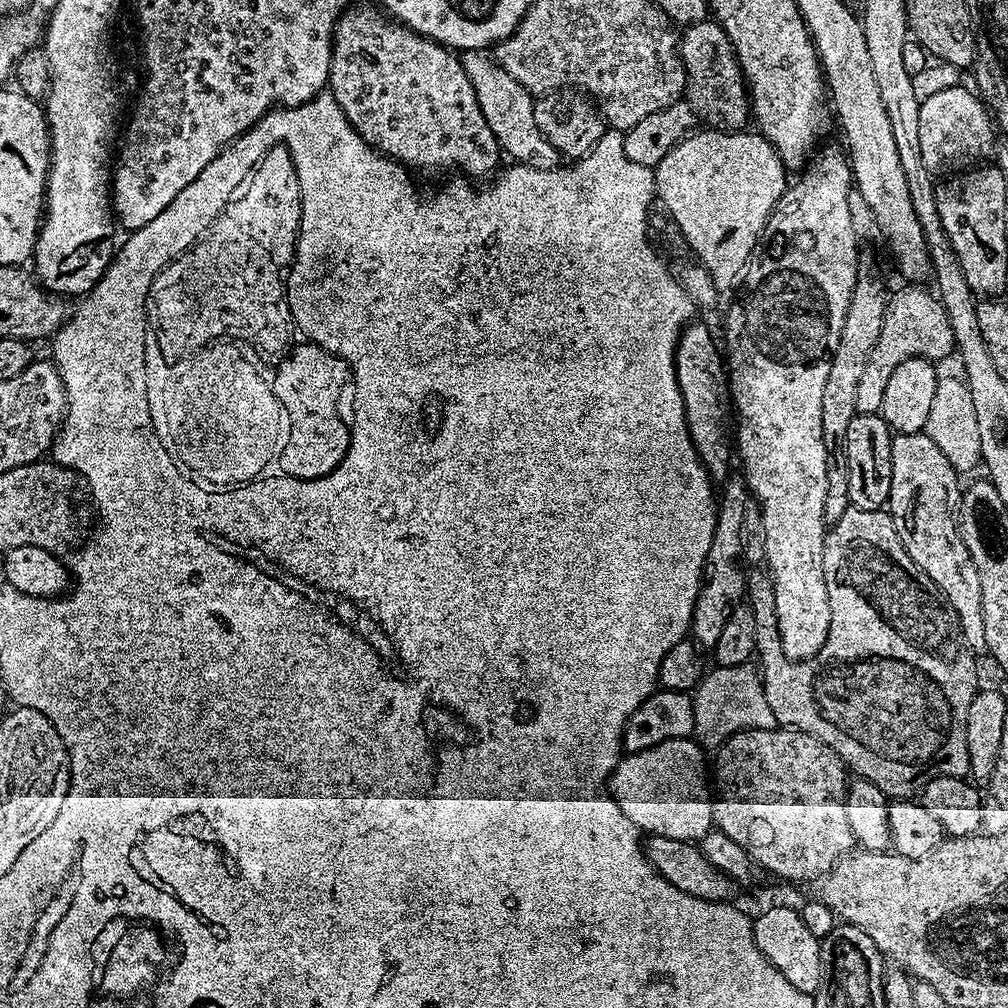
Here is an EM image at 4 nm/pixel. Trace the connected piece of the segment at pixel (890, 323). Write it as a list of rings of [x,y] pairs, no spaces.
[[[908,282],[896,293],[887,297],[882,318],[882,331],[878,334],[878,342],[874,342],[874,350],[870,350],[870,358],[862,370],[862,378],[858,381],[856,391],[857,413],[879,413],[882,406],[882,394],[886,394],[886,382],[890,382],[890,374],[894,374],[894,366],[902,366],[910,358],[917,356],[923,360],[941,362],[954,352],[954,334],[950,330],[950,322],[946,318],[946,310],[939,299],[931,291],[928,292],[916,282]]]

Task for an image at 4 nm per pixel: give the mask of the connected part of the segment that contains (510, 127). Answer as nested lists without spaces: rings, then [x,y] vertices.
[[[468,50],[463,53],[462,63],[466,70],[466,78],[470,78],[470,86],[474,86],[474,94],[478,98],[478,106],[482,110],[482,118],[486,118],[486,126],[494,130],[494,138],[501,149],[508,152],[518,164],[529,164],[542,170],[559,168],[562,164],[560,151],[538,130],[538,122],[534,122],[534,96],[527,92],[514,77],[496,63],[491,55],[480,50]]]

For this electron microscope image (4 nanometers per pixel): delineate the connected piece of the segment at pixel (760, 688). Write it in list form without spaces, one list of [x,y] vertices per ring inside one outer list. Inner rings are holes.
[[[751,667],[712,669],[701,679],[694,689],[692,705],[694,706],[694,736],[701,748],[715,750],[736,732],[745,728],[777,727],[774,710],[766,702],[766,694],[761,677]]]

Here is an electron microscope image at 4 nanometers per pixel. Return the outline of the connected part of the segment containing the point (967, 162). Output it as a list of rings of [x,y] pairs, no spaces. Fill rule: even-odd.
[[[956,85],[921,99],[918,140],[922,162],[934,176],[955,175],[983,163],[995,151],[996,132],[983,101],[973,92]]]

